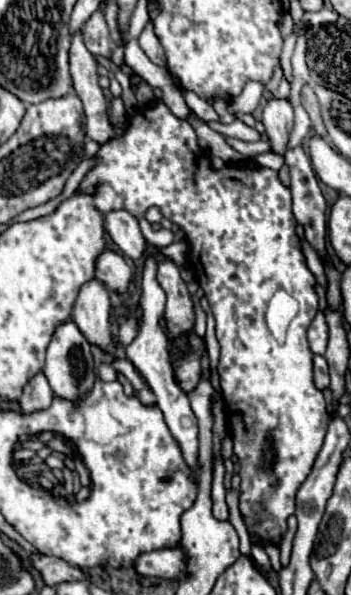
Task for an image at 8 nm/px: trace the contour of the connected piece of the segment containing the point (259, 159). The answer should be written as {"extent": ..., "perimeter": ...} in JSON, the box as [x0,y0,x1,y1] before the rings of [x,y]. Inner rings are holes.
{"extent":[251,152,285,170],"perimeter":[[[273,152],[257,154],[257,156],[253,156],[253,158],[251,158],[251,162],[259,164],[261,168],[271,168],[271,170],[279,170],[279,168],[285,164],[285,160],[283,160],[281,156],[277,156],[277,154],[273,154]]]}

